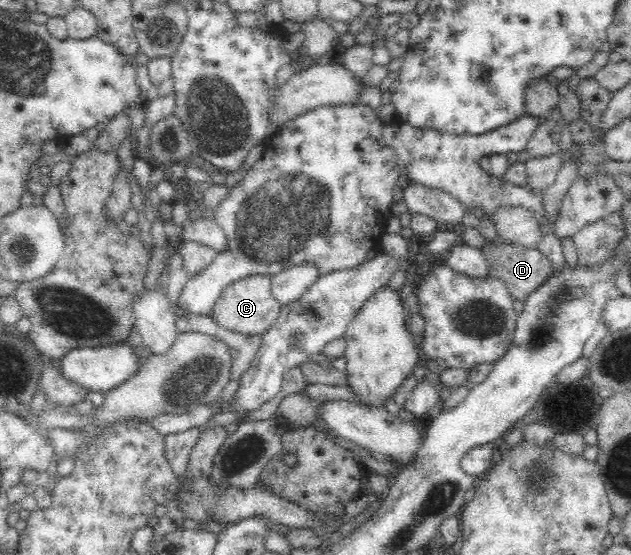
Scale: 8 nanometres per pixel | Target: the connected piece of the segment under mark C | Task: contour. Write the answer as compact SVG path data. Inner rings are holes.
M249 276L229 284L214 303L211 317L217 324L243 335L265 333L279 317L281 302L271 294L272 276Z

